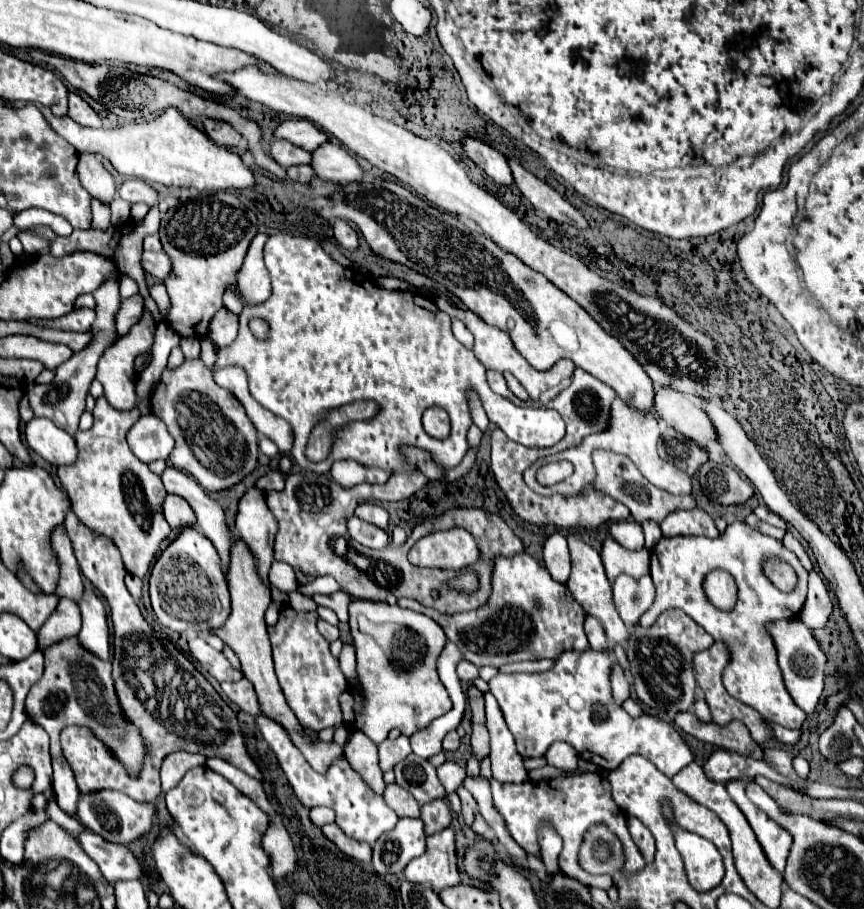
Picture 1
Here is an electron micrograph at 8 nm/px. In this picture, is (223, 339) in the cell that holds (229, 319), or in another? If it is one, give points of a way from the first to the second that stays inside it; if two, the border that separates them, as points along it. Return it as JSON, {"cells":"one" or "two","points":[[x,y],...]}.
{"cells":"one","points":[[228,330]]}

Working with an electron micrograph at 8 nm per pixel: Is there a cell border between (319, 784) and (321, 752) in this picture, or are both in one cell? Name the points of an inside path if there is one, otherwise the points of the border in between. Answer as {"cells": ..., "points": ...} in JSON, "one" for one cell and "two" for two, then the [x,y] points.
{"cells":"two","points":[[276,722],[288,732],[292,743],[301,751],[301,754],[304,755],[314,771],[326,774],[328,769],[343,756]]}

